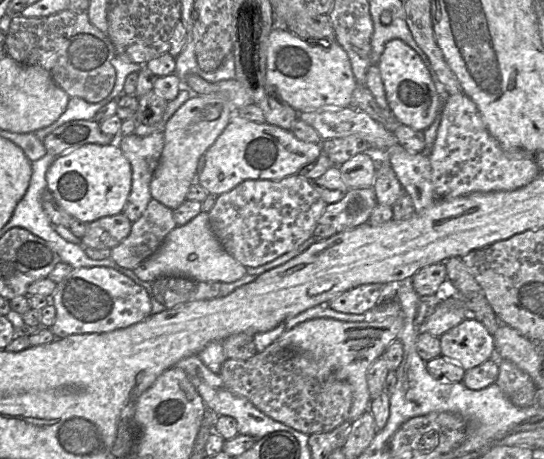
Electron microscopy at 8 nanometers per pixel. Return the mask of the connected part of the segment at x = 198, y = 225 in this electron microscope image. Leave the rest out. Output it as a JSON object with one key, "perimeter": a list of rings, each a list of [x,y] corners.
{"perimeter":[[[202,210],[185,225],[171,230],[157,251],[139,263],[133,272],[139,279],[150,283],[163,276],[184,276],[196,281],[231,283],[247,273],[246,267],[223,248],[210,227],[208,213]]]}

